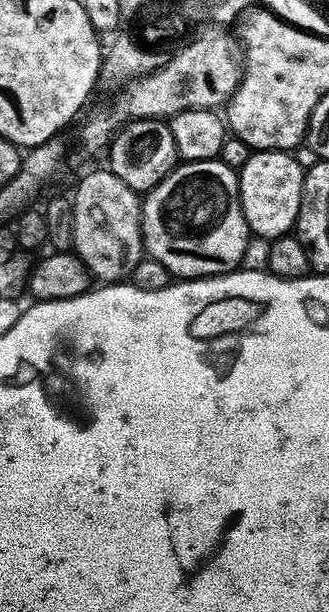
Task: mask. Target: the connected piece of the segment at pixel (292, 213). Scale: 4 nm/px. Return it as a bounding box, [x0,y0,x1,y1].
[238,150,305,240]

